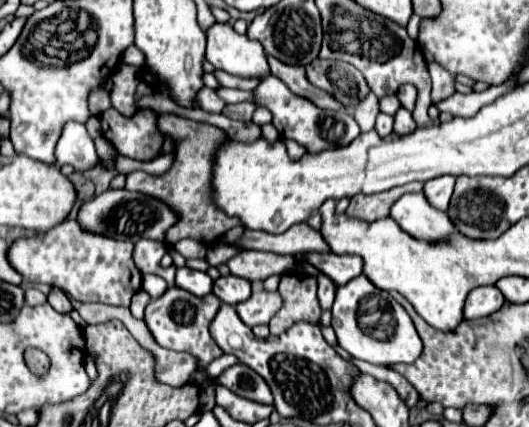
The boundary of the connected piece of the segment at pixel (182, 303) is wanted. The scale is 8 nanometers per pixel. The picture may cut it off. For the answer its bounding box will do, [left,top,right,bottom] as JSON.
[143,286,223,368]

